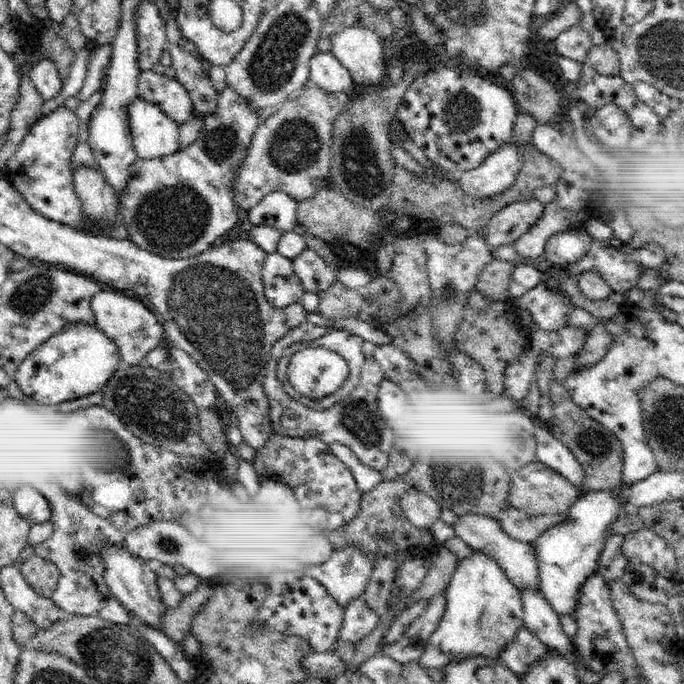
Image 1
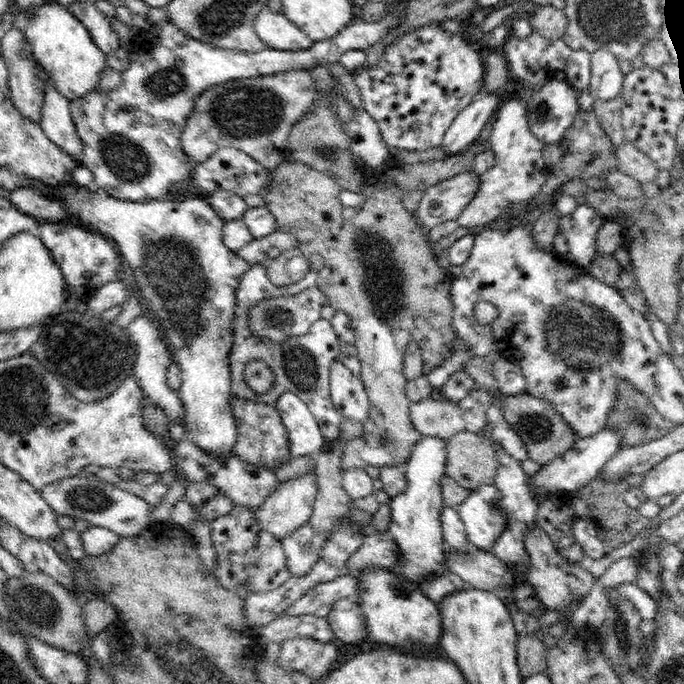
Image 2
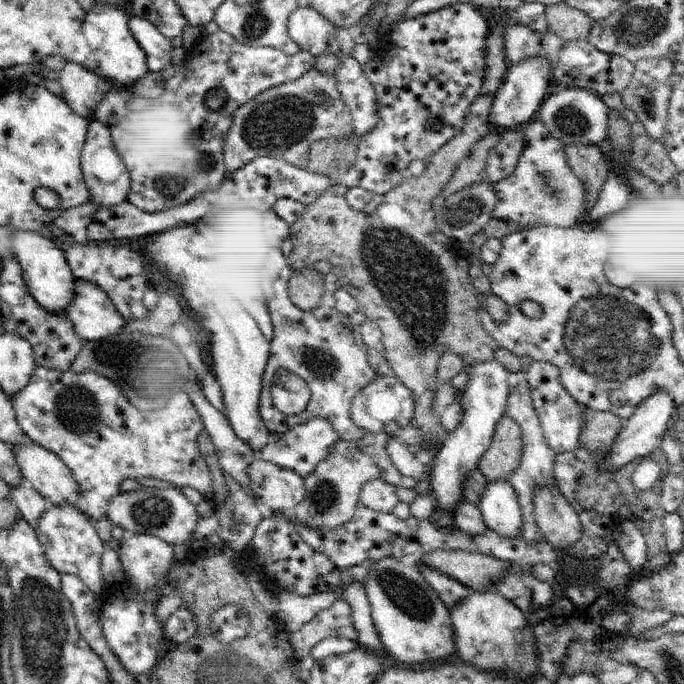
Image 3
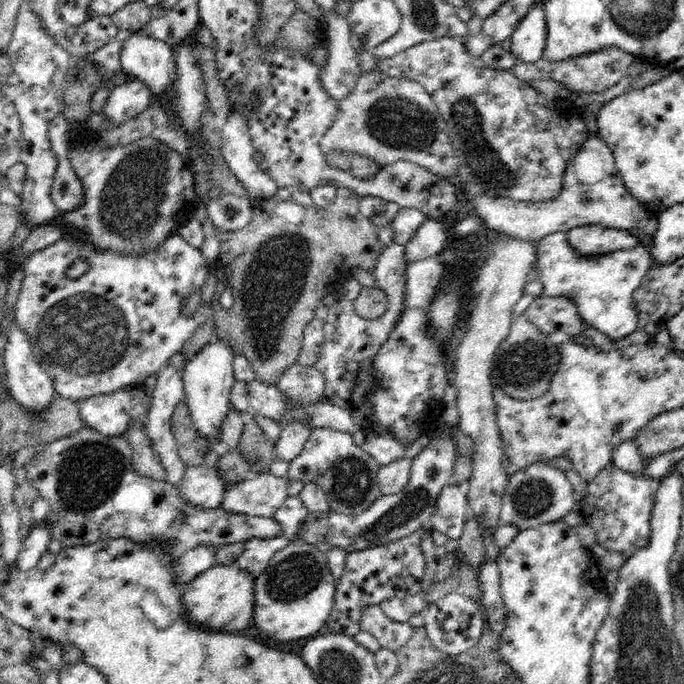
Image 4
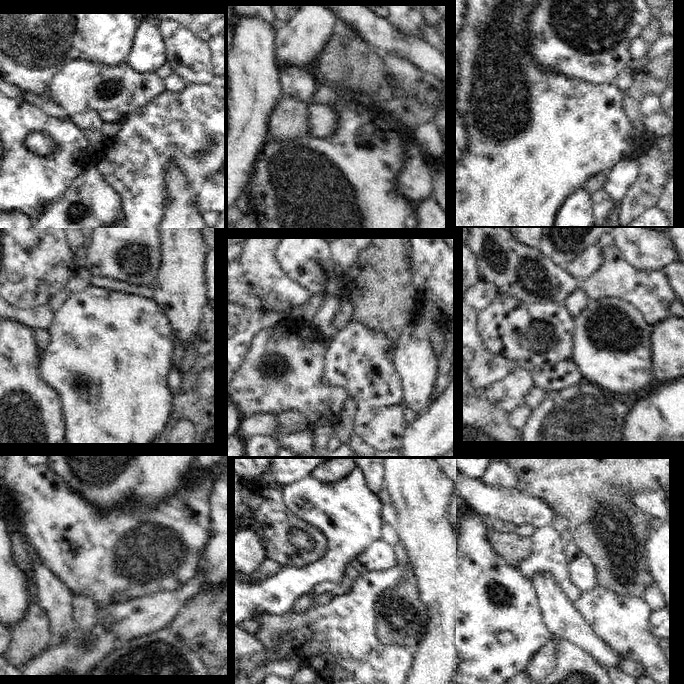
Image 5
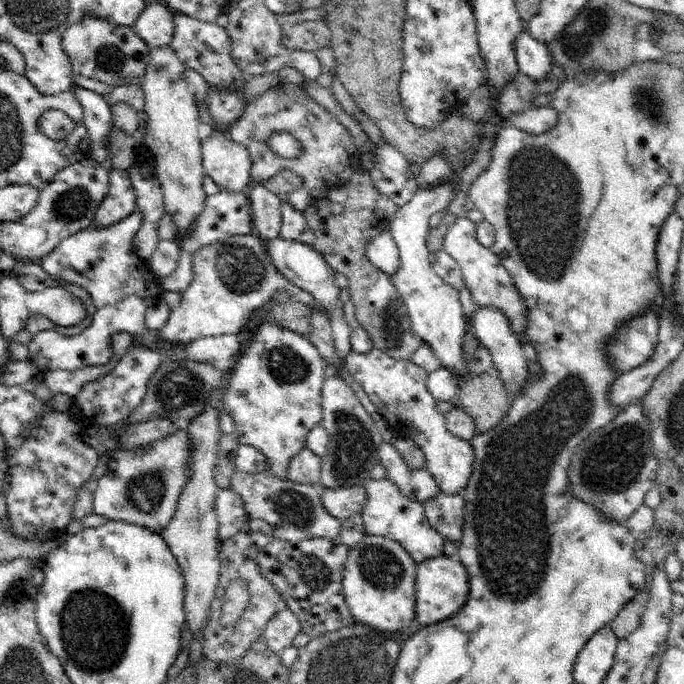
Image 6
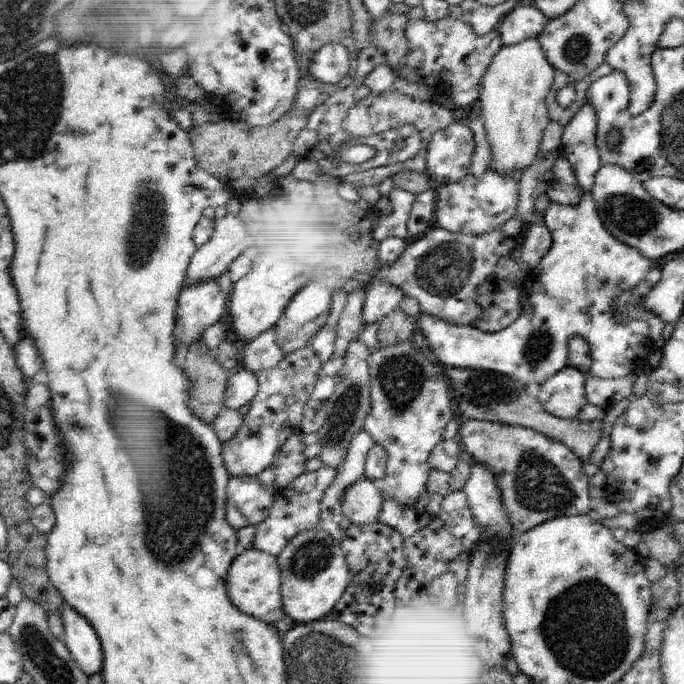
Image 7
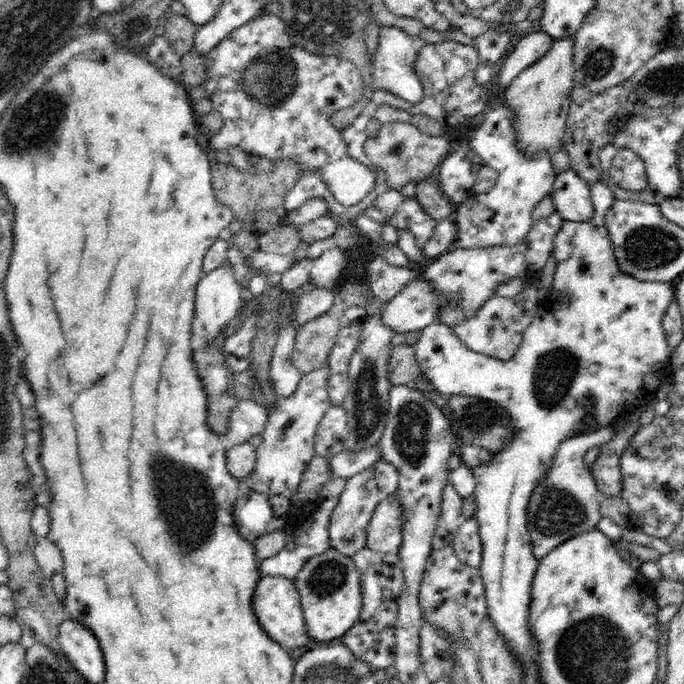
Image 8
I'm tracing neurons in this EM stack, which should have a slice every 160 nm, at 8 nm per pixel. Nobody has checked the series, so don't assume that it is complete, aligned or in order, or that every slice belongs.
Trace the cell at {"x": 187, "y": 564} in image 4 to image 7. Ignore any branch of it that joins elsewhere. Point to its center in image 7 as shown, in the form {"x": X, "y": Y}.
{"x": 247, "y": 503}

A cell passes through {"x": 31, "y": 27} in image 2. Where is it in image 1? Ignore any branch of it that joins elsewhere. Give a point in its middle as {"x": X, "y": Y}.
{"x": 155, "y": 135}

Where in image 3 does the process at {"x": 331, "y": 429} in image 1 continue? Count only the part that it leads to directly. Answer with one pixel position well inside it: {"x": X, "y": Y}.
{"x": 325, "y": 348}

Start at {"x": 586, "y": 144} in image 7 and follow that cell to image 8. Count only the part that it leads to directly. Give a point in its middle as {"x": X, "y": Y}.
{"x": 596, "y": 350}

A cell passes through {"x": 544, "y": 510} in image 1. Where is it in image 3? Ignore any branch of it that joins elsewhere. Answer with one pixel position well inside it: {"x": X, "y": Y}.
{"x": 501, "y": 461}

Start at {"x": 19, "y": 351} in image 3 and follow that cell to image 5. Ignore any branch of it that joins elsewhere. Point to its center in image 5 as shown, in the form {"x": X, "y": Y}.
{"x": 247, "y": 550}

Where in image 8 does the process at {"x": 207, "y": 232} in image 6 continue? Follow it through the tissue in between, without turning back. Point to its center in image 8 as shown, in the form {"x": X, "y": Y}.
{"x": 502, "y": 217}

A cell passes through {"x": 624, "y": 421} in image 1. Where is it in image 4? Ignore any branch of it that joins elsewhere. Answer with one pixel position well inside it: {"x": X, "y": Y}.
{"x": 125, "y": 317}

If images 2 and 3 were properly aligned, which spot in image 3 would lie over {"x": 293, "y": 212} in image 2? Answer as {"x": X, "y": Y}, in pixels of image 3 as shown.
{"x": 317, "y": 221}

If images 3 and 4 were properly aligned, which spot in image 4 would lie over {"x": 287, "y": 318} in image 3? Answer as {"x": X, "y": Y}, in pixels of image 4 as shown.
{"x": 387, "y": 323}

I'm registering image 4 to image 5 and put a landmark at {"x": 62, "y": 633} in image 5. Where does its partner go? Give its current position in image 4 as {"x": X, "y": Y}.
{"x": 163, "y": 418}

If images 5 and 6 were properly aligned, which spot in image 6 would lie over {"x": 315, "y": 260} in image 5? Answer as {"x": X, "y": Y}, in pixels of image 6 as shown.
{"x": 310, "y": 19}

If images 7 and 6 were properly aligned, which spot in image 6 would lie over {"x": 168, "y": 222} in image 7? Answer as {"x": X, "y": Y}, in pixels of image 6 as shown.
{"x": 515, "y": 222}

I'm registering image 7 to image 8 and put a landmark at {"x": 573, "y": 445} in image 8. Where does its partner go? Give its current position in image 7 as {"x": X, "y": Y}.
{"x": 562, "y": 417}

